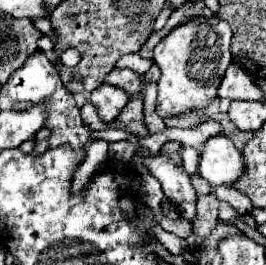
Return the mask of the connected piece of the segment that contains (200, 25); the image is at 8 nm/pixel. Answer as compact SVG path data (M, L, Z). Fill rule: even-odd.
M196 17L188 23L176 27L166 39L162 39L154 49L154 63L160 67L162 77L158 81L158 107L156 113L166 117L176 117L192 109L202 109L218 97L218 87L224 79L226 67L232 63L230 55L232 29L226 21L218 17Z

